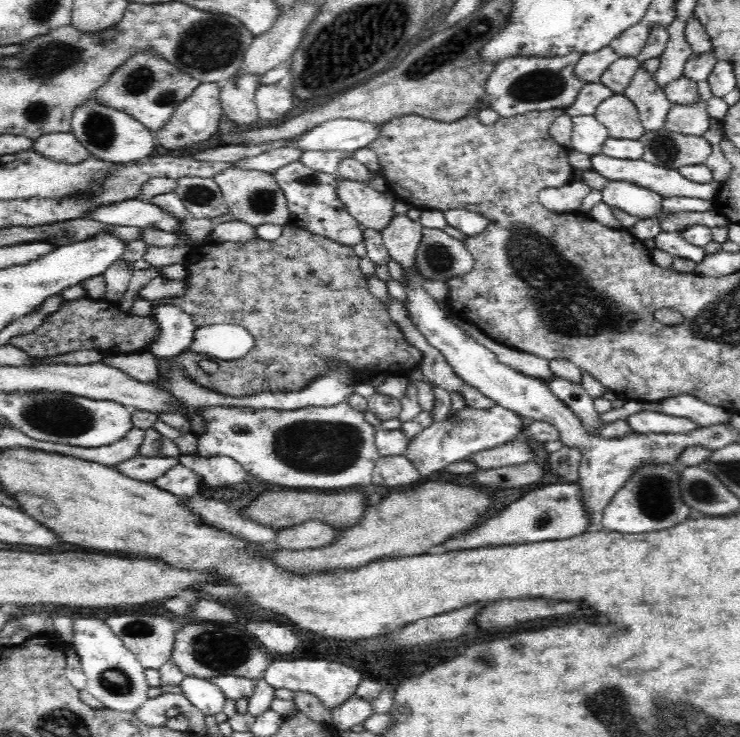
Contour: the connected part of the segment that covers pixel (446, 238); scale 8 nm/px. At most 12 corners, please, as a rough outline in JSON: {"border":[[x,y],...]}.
{"border":[[423,228],[414,263],[424,279],[468,274],[474,257],[463,242]]}

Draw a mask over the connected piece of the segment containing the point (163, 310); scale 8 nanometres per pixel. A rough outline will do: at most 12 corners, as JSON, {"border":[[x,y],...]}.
{"border":[[171,304],[153,307],[160,334],[149,351],[170,358],[189,350],[193,319]]}

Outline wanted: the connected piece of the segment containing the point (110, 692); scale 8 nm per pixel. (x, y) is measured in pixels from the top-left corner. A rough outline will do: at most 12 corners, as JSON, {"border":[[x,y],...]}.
{"border":[[74,619],[72,647],[104,709],[134,713],[145,667],[105,620]]}

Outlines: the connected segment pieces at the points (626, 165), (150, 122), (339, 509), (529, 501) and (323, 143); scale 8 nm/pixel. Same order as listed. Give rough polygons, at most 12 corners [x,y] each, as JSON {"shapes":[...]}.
{"shapes":[[[591,155],[608,181],[632,182],[663,198],[714,200],[719,180],[691,182],[644,159]],[[153,50],[132,54],[92,98],[150,130],[198,88]],[[268,491],[243,508],[252,522],[288,528],[321,520],[354,526],[366,494]],[[547,482],[446,552],[572,538],[589,530],[577,482]],[[322,122],[292,140],[296,149],[354,151],[378,138],[380,124]]]}

